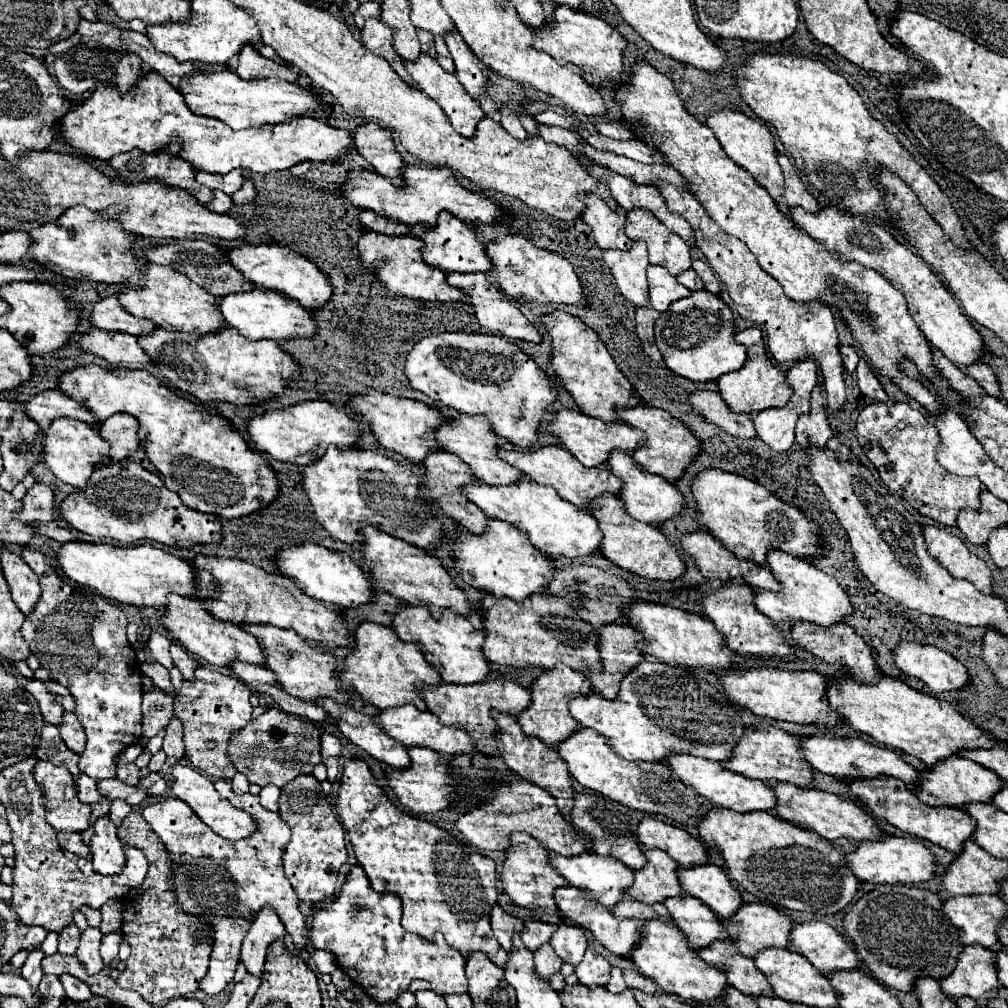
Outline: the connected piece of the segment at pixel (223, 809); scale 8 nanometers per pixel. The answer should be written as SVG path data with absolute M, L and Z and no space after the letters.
M174 765L172 767L172 795L182 799L184 803L188 803L192 807L192 811L220 837L230 839L230 841L238 841L238 839L246 839L256 831L256 821L242 809L232 807L232 803L228 803L226 799L220 797L220 793L214 789L212 781L202 775L200 771L188 767L188 765Z

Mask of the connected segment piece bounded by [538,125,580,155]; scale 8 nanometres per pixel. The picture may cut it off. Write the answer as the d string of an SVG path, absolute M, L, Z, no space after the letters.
M542 125L542 127L538 127L538 137L546 139L548 143L558 143L558 145L564 145L564 147L566 147L566 149L570 149L574 155L578 153L580 139L578 139L578 135L576 135L576 133L572 133L572 131L568 131L568 129Z

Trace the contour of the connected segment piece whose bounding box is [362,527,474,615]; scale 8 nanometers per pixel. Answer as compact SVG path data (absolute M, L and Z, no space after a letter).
M366 527L364 531L364 561L372 569L372 577L382 585L384 591L398 597L406 605L424 605L436 609L450 609L458 615L472 615L474 607L470 605L466 593L458 587L450 571L440 563L440 559L428 555L428 551L412 547L402 539L396 539L376 527Z

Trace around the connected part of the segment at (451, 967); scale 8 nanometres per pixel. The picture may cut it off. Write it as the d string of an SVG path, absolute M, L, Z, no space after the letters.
M356 865L348 871L338 897L312 915L308 939L314 949L330 951L338 967L378 1003L396 1003L412 979L430 981L432 991L438 995L468 993L462 955L448 947L442 937L424 939L404 931L400 917L400 897L394 893L376 893L364 869Z

